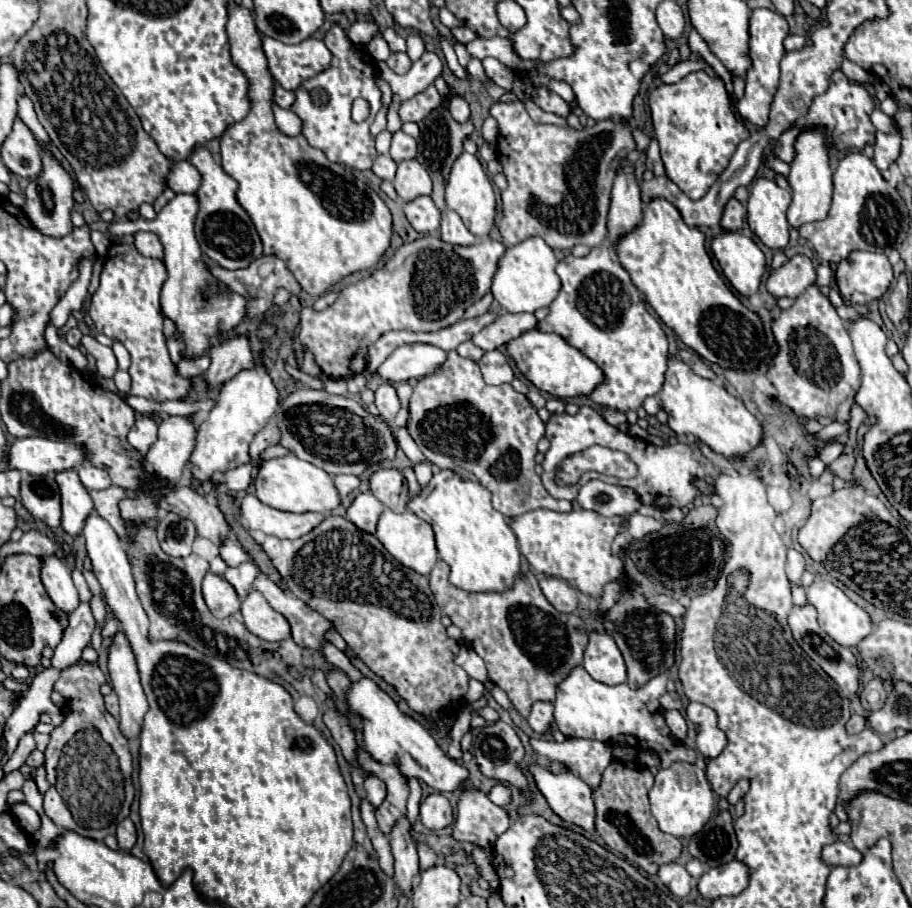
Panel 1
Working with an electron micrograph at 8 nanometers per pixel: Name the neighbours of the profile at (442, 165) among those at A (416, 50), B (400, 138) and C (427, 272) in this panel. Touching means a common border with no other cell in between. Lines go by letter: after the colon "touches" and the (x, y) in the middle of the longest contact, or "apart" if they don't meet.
A: apart
B: touches (417, 148)
C: apart

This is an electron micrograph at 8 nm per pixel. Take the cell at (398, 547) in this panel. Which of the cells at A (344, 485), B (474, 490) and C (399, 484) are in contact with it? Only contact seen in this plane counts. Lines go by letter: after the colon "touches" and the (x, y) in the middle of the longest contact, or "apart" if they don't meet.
A: apart
B: touches (430, 525)
C: touches (395, 511)

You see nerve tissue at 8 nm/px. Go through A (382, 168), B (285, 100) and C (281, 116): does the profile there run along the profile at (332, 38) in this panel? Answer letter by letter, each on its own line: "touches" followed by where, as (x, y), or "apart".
A: touches (372, 162)
B: touches (294, 100)
C: touches (298, 117)

